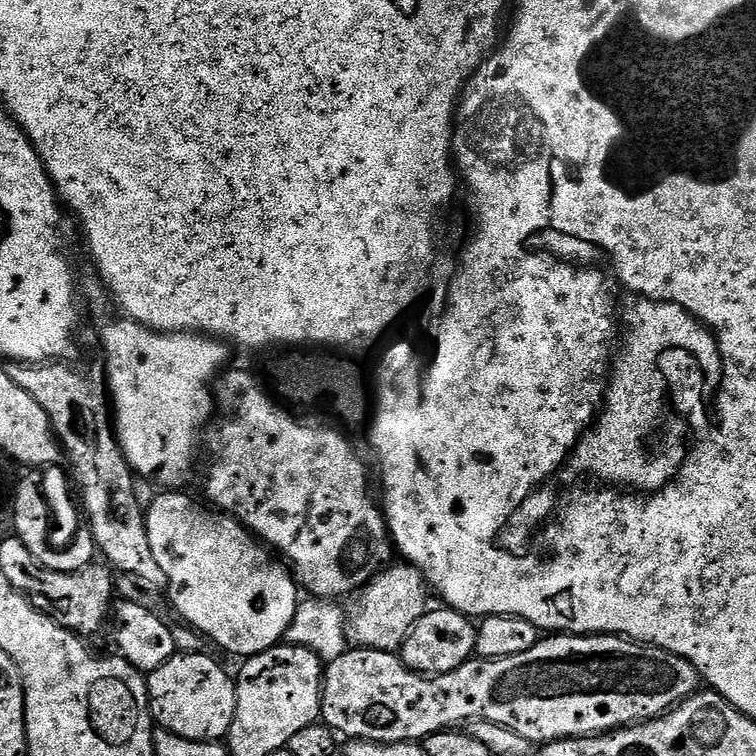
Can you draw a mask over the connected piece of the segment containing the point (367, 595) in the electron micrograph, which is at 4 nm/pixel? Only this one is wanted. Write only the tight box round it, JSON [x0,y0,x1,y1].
[344,563,429,653]

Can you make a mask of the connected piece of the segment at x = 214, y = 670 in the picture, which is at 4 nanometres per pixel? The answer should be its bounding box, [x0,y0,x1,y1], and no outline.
[146,652,236,741]

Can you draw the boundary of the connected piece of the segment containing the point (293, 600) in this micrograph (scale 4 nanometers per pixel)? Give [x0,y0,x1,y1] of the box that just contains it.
[146,490,298,658]

